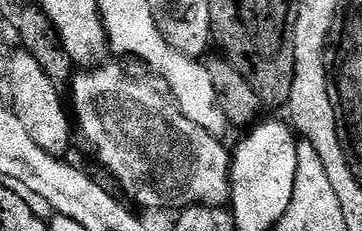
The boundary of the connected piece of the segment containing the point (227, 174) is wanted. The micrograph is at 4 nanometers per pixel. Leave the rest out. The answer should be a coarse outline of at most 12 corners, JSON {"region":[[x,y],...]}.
{"region":[[115,67],[77,76],[78,134],[127,195],[231,197],[232,152]]}

